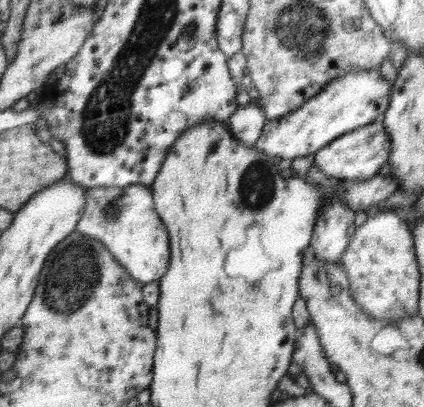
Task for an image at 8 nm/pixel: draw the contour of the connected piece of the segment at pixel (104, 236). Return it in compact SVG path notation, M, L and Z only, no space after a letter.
M143 184L128 187L95 187L86 189L85 211L76 231L101 243L113 254L129 276L141 285L159 281L169 266L171 251L168 231L154 209L152 191Z

